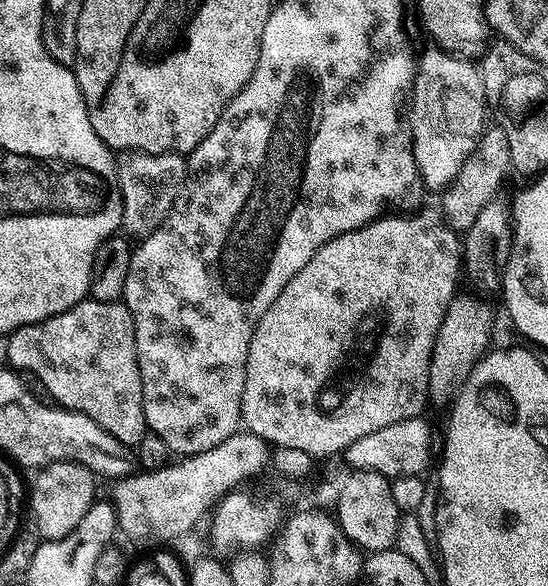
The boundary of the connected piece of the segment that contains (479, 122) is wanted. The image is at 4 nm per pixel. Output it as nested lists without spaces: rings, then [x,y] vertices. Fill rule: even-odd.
[[[429,46],[417,60],[417,76],[413,79],[407,119],[413,134],[417,169],[429,190],[443,190],[452,183],[465,159],[476,150],[487,127],[485,87],[480,71],[469,64],[472,63],[468,59],[453,56],[436,46]]]

